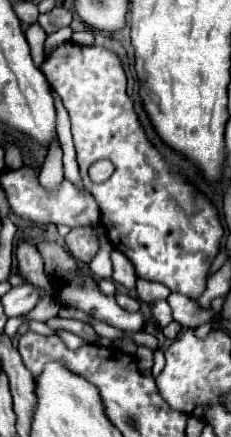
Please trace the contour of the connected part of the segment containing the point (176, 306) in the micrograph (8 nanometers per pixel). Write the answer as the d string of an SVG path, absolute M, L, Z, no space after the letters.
M171 293L167 297L167 303L169 303L171 311L173 311L173 319L177 323L181 323L183 327L197 327L197 325L209 321L213 317L213 313L215 313L213 309L211 311L201 309L199 303L191 301L189 297L185 297L181 293Z

